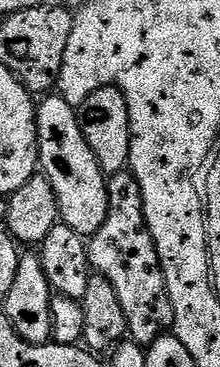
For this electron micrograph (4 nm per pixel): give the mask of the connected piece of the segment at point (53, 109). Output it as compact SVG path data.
M50 94L37 105L38 121L38 162L55 192L61 223L67 224L76 234L92 237L104 218L108 218L107 175L96 162L92 146L82 133L75 105L69 104L60 94Z

